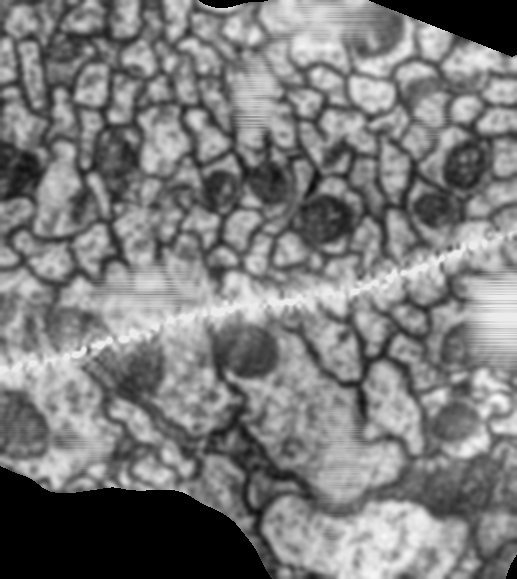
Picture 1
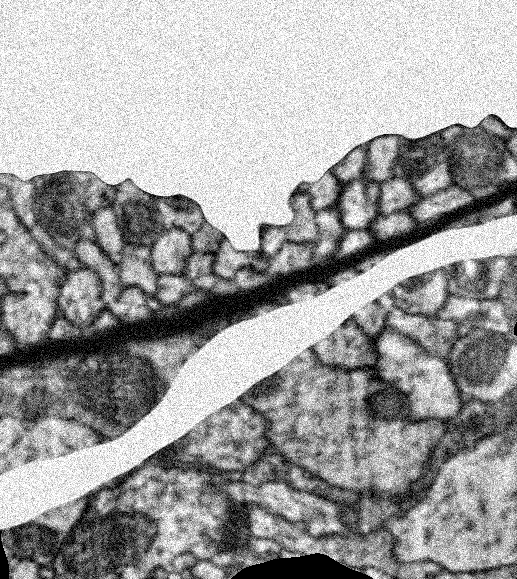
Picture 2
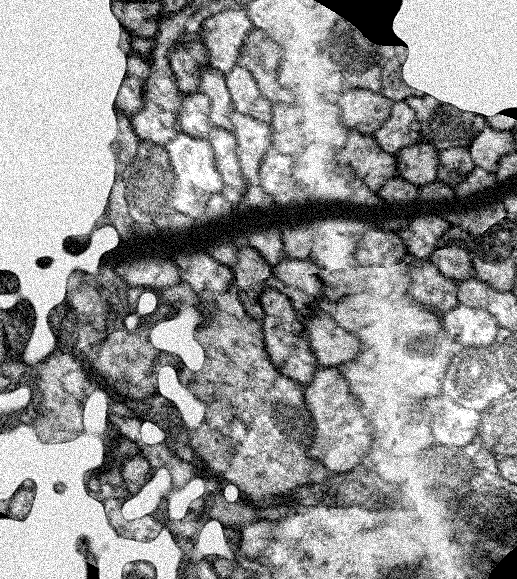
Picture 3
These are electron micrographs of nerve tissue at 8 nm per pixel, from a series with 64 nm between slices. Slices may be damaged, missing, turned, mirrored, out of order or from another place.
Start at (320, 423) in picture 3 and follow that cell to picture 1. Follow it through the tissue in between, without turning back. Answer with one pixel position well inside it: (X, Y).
(389, 410)

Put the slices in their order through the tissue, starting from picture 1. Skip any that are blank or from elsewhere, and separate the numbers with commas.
1, 2, 3

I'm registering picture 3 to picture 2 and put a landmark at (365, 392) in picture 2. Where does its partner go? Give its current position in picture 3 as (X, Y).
(289, 402)

